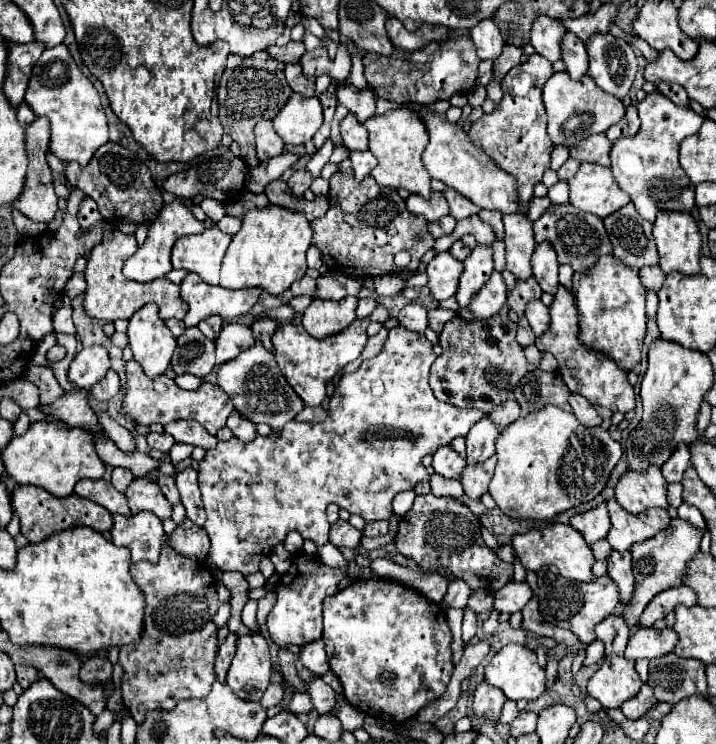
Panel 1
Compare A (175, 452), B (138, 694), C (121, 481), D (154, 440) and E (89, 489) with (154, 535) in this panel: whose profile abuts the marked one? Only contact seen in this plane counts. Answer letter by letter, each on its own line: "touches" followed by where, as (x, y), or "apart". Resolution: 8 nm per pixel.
A: apart
B: touches (149, 561)
C: apart
D: apart
E: touches (123, 515)

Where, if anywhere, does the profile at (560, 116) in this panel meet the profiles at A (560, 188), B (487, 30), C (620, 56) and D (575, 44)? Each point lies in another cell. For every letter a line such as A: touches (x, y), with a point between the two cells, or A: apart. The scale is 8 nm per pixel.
A: apart
B: apart
C: touches (601, 87)
D: touches (574, 79)

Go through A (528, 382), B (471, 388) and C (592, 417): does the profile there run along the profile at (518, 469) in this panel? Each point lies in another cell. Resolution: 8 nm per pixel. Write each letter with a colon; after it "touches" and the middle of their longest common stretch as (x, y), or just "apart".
A: touches (546, 405)
B: apart
C: touches (581, 422)

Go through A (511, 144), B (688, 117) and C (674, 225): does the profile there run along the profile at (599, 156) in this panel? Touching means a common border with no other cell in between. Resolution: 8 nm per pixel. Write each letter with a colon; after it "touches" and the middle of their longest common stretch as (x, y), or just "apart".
A: apart
B: touches (609, 156)
C: apart

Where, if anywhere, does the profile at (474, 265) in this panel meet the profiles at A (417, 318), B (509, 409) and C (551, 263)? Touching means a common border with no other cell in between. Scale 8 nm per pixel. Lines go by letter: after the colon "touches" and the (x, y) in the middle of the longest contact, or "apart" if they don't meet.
A: apart
B: apart
C: apart

